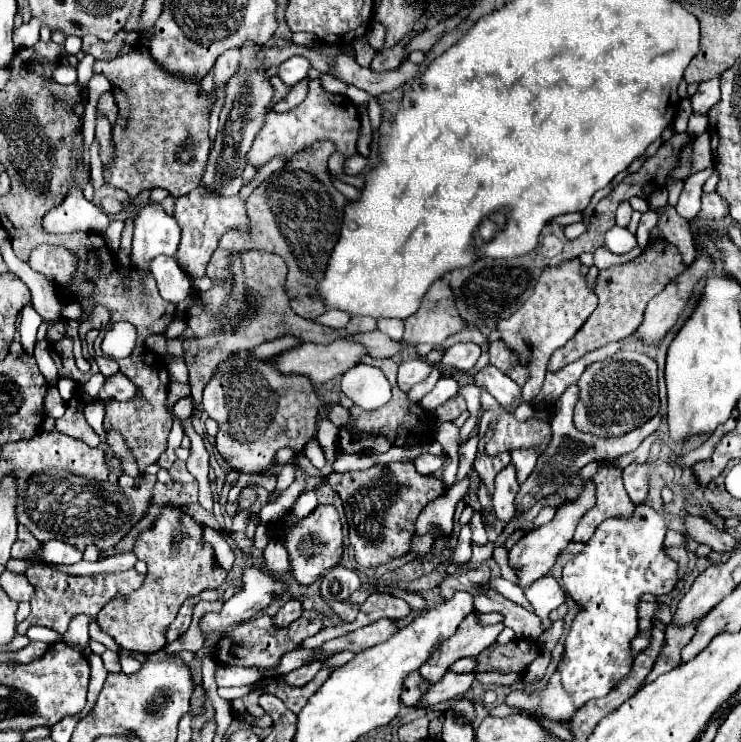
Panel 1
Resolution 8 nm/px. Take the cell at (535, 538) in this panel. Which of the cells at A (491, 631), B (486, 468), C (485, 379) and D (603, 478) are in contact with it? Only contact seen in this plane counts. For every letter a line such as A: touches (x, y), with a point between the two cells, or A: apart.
A: apart
B: apart
C: apart
D: touches (589, 509)

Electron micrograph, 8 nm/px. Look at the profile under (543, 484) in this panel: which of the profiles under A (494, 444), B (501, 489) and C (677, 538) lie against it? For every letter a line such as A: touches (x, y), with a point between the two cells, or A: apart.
A: touches (551, 437)
B: touches (514, 500)
C: apart

